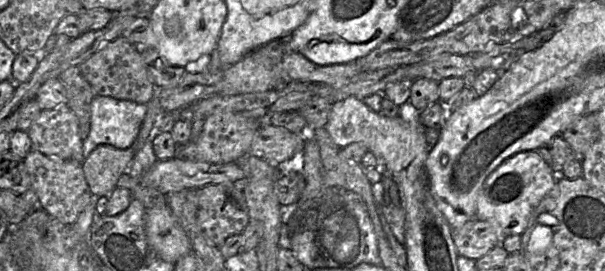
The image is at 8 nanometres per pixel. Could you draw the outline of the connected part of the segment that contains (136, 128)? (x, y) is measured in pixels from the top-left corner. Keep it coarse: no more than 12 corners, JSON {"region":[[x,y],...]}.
{"region":[[95,95],[84,160],[99,145],[130,149],[147,105]]}

